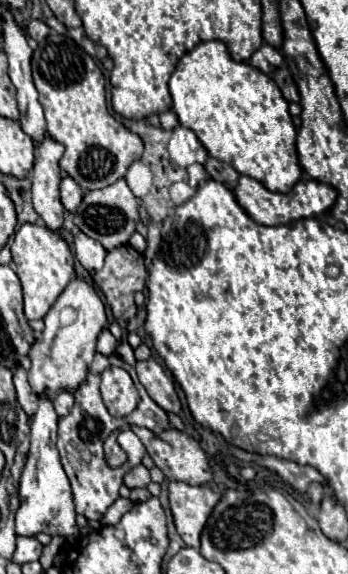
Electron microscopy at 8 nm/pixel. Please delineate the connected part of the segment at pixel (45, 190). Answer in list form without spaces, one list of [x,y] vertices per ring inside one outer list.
[[[46,136],[36,146],[36,164],[32,170],[32,204],[46,228],[58,232],[62,228],[64,206],[60,202],[60,168],[58,160],[64,154],[64,146]]]

